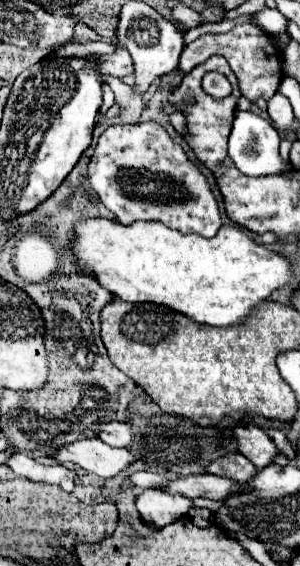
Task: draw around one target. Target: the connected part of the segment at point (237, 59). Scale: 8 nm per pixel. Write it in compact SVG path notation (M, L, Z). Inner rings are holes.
M243 23L243 25L233 27L229 33L201 35L201 37L197 37L193 43L185 45L185 49L181 53L181 59L179 59L177 71L183 73L183 75L187 75L187 73L191 73L193 67L201 65L211 55L223 55L227 59L227 63L231 65L231 71L235 73L235 77L239 81L241 95L247 101L255 103L261 97L265 101L269 101L277 93L279 83L283 79L281 49L275 47L275 39L271 35L267 35L259 25L255 25L255 23Z

